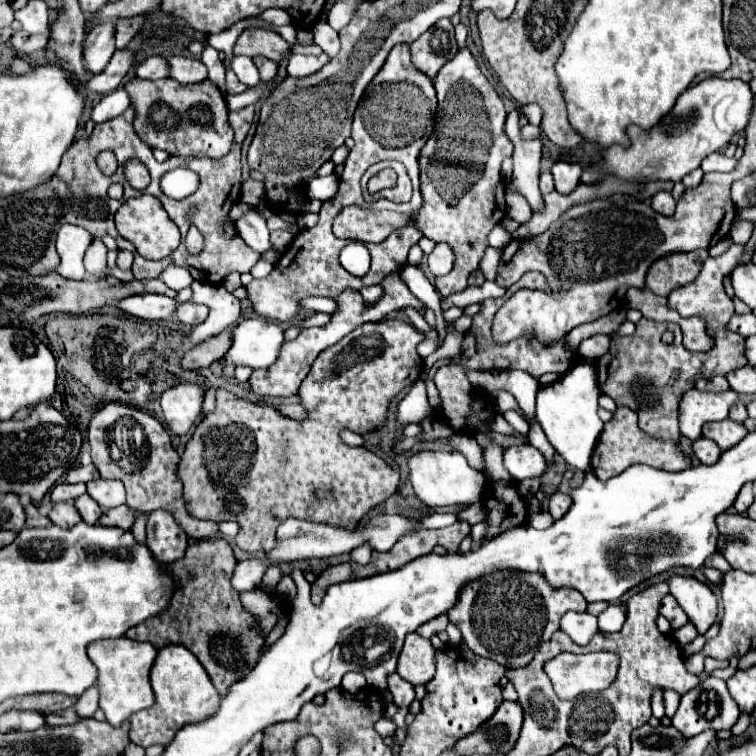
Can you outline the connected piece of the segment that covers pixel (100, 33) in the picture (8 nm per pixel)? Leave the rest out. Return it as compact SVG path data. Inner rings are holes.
M114 20L98 22L94 28L86 34L84 46L82 46L82 58L84 68L90 74L100 74L104 66L110 62L114 54Z

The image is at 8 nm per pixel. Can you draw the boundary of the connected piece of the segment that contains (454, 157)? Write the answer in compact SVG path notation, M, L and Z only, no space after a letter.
M462 48L434 78L438 94L438 112L434 130L424 144L420 164L420 194L422 206L414 216L396 214L390 210L368 210L346 206L334 220L332 232L336 238L352 242L382 242L400 226L416 226L432 242L446 242L456 256L450 274L436 278L434 286L440 296L452 296L466 288L468 274L478 268L478 262L488 246L486 234L506 216L506 184L502 182L500 166L506 156L512 156L512 142L504 134L506 108L480 72L468 48Z

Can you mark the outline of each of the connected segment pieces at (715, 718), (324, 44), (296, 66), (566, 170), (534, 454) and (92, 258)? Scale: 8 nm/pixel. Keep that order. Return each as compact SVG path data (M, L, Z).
M706 676L700 680L700 684L692 690L688 690L684 696L682 696L682 702L672 718L672 726L676 726L684 736L692 738L708 728L714 728L714 730L730 730L736 720L740 716L740 710L738 710L738 704L734 702L734 698L730 696L728 688L726 688L726 682L724 680L718 680L714 676Z
M316 24L312 26L314 32L314 42L330 56L334 58L340 50L340 40L338 40L338 32L334 28L330 28L328 24Z
M290 54L288 58L288 76L304 78L314 72L318 72L330 58L326 54L322 56L302 56L302 54Z
M556 162L552 166L556 190L562 192L562 194L568 194L578 186L580 174L582 174L582 168L578 164L572 164L572 162Z
M518 444L504 450L504 468L520 482L524 478L540 476L546 470L546 460L534 446Z
M94 240L88 250L86 250L86 256L84 256L84 266L86 266L86 272L90 276L100 276L106 272L106 254L108 254L108 248L104 246L102 240Z

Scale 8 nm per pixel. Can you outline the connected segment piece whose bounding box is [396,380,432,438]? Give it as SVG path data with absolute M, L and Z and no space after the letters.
M418 380L410 392L400 400L398 410L396 410L396 438L404 432L404 428L412 422L422 422L424 418L428 418L432 412L430 404L428 404L428 394L426 394L426 386L422 380Z

